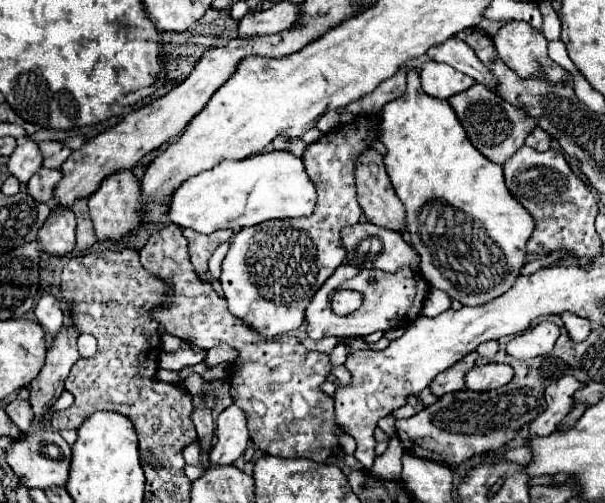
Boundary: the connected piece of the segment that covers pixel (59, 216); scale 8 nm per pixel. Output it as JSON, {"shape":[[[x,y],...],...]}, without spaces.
{"shape":[[[70,208],[52,210],[50,218],[40,228],[40,248],[54,256],[64,258],[74,252],[76,244],[76,218]]]}

